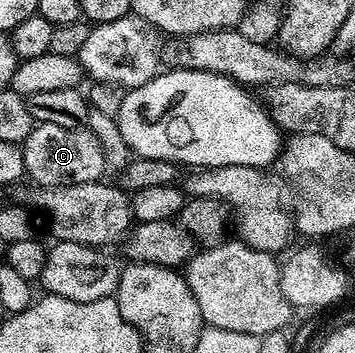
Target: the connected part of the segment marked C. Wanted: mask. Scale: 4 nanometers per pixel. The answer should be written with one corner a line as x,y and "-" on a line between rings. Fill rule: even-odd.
35,123
32,134
21,144
25,175
31,176
35,185
44,188
63,188
73,184
96,184
108,167
106,152
100,138
92,134
89,127
64,129
62,126

